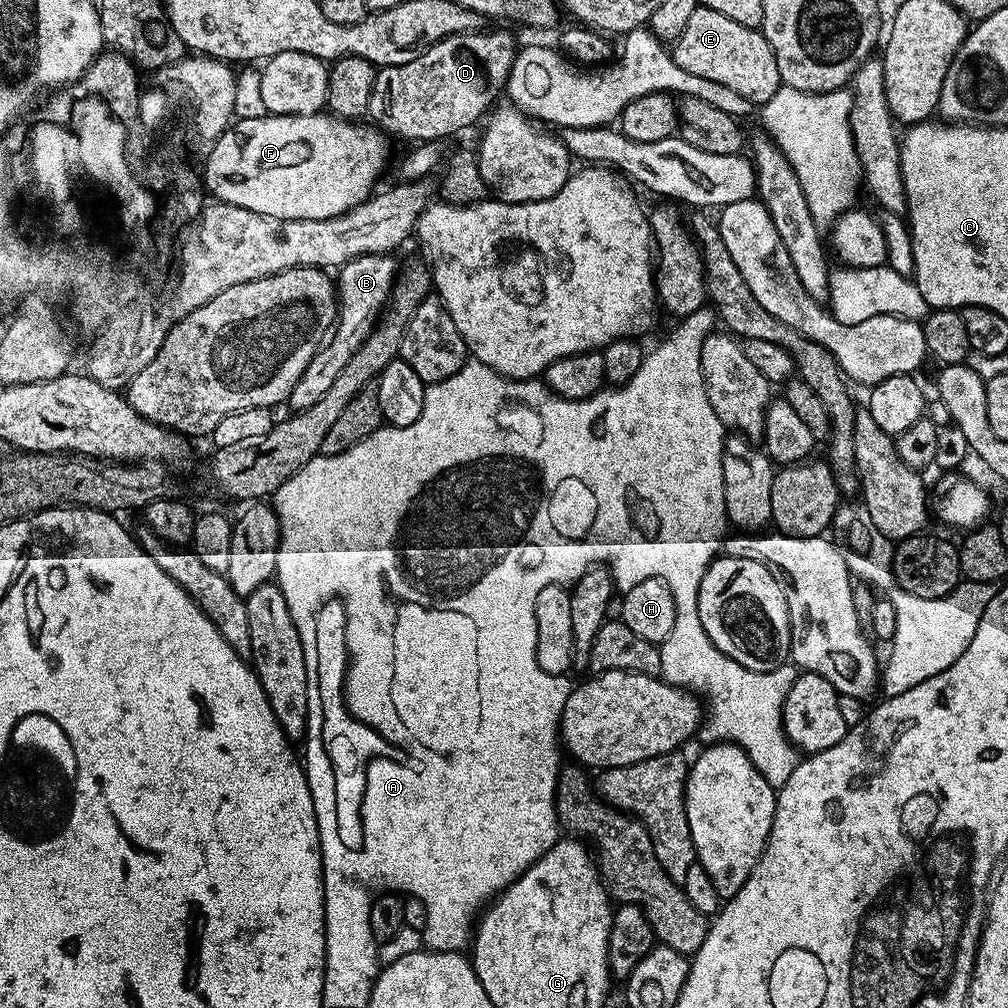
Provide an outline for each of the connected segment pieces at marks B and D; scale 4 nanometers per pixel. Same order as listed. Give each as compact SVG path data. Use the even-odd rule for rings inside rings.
M366 254L346 262L339 268L334 280L338 297L336 323L314 354L314 358L310 358L310 366L302 370L302 378L294 382L294 390L290 390L286 404L292 412L310 410L314 402L322 399L330 390L330 386L334 386L338 374L342 374L346 362L350 362L353 354L358 354L358 346L362 346L362 342L366 342L366 338L376 328L376 321L380 319L392 298L392 287L398 271L396 258L392 254Z
M480 31L448 36L427 48L414 62L380 68L367 111L375 127L389 137L412 140L408 142L444 142L447 136L471 124L479 125L497 103L496 95L505 91L518 51L518 43L510 33Z

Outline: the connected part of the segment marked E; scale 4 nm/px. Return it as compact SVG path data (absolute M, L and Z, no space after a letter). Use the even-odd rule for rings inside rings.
M698 7L690 14L690 22L686 22L686 30L671 45L670 51L674 62L682 66L690 74L698 74L698 78L710 78L710 82L722 82L722 86L730 86L742 98L749 100L753 106L770 102L774 94L782 87L778 74L778 62L774 62L774 50L770 50L770 42L766 42L763 31L747 28L738 22L726 18L726 14L718 14L718 10Z

